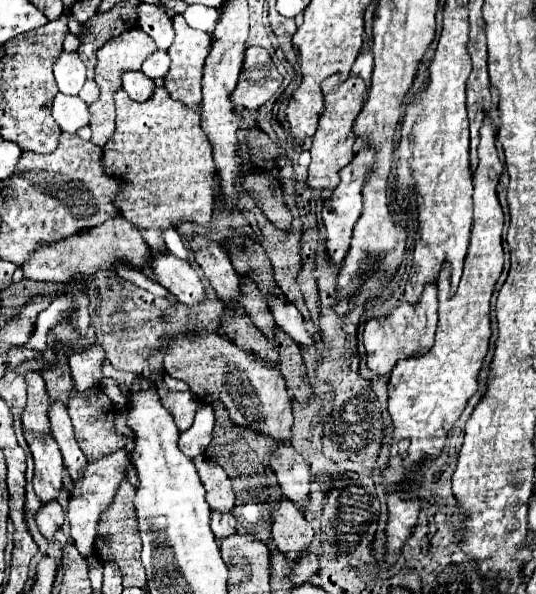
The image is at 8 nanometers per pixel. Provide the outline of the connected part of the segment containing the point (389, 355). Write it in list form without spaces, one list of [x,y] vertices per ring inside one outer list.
[[[428,285],[416,305],[402,301],[400,307],[396,307],[390,317],[366,321],[366,329],[364,329],[366,367],[370,371],[374,371],[376,375],[390,375],[394,365],[400,359],[408,359],[408,357],[416,357],[416,355],[426,353],[434,343],[434,331],[436,331],[436,321],[438,321],[436,311],[438,311],[436,287]]]

